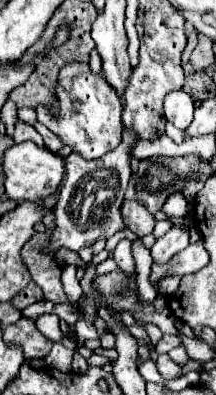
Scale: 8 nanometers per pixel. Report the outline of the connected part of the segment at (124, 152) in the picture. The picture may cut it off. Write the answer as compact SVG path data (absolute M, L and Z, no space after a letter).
M123 129L123 141L117 149L107 153L101 159L85 161L81 155L71 153L65 159L65 181L59 189L61 197L55 205L55 231L51 231L51 243L45 249L47 253L55 253L59 247L67 247L79 251L85 245L93 245L97 239L109 239L117 231L121 231L123 219L119 207L123 203L123 195L127 183L131 179L131 161L133 161L133 145L137 143L137 135L129 129Z

